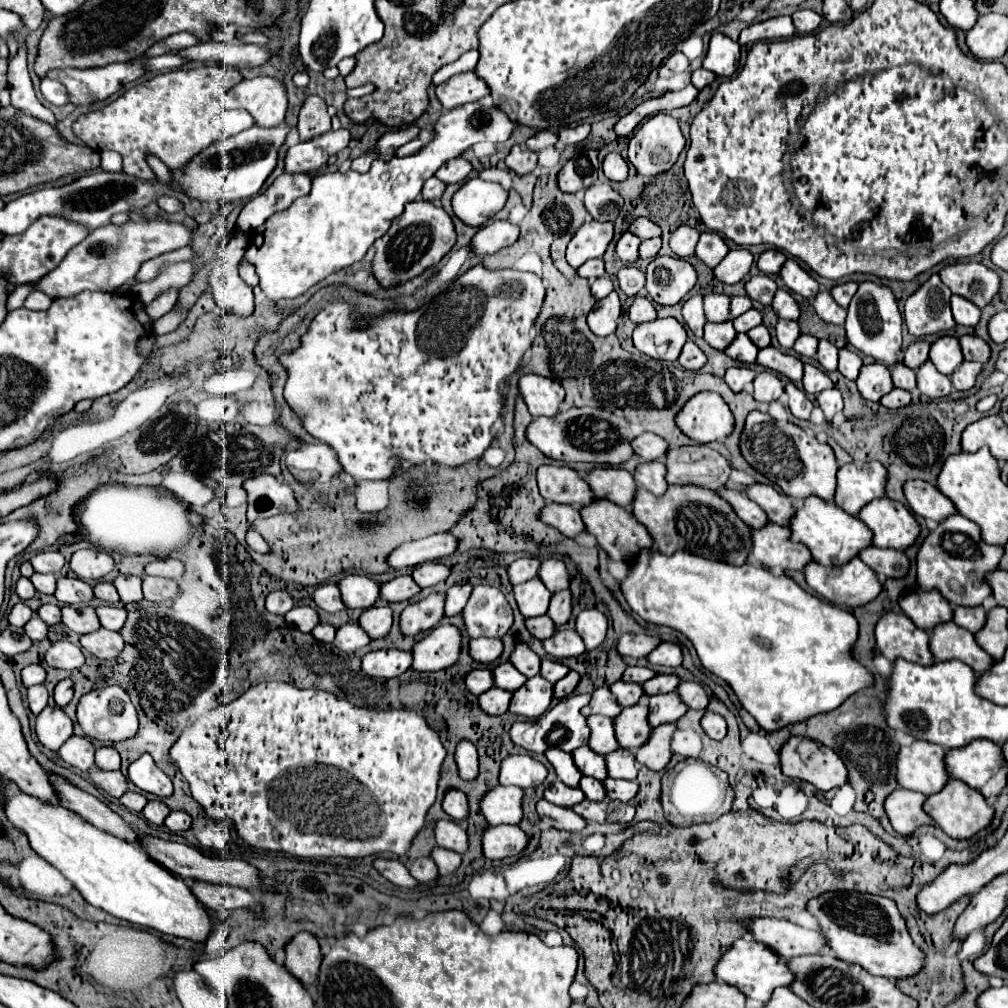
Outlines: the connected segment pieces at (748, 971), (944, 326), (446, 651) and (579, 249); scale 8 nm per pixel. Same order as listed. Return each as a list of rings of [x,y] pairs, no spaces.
[[[738,939],[718,961],[716,965],[716,977],[718,981],[724,981],[728,985],[738,987],[740,991],[744,991],[746,997],[768,1003],[772,997],[772,991],[776,987],[790,987],[794,983],[794,973],[788,967],[788,959],[778,957],[770,947],[766,947],[764,943],[758,941],[750,941],[750,939]]]
[[[932,275],[914,295],[906,299],[906,325],[910,335],[924,339],[942,335],[956,327],[950,311],[950,291],[938,275]]]
[[[438,625],[432,629],[424,639],[420,639],[412,653],[414,663],[412,669],[416,671],[440,671],[442,661],[448,665],[454,665],[460,657],[462,649],[462,633],[454,625]]]
[[[600,221],[584,223],[568,245],[566,261],[574,269],[578,269],[582,263],[586,263],[586,259],[602,257],[612,237],[614,237],[614,223],[600,223]]]

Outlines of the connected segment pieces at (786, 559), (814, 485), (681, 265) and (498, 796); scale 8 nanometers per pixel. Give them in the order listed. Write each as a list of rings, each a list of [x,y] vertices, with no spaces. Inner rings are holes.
[[[770,523],[760,531],[752,529],[752,541],[754,559],[768,569],[804,571],[804,567],[814,561],[810,549],[804,543],[790,539],[788,527]]]
[[[752,411],[746,419],[746,427],[740,437],[740,451],[744,459],[760,471],[766,479],[778,485],[792,499],[806,499],[816,495],[824,501],[834,499],[838,463],[830,445],[820,443],[816,437],[806,435],[792,423],[776,423],[770,415]]]
[[[656,257],[646,271],[648,295],[654,303],[664,307],[684,301],[696,281],[696,269],[678,257]]]
[[[498,785],[482,797],[480,809],[490,825],[502,825],[502,823],[520,825],[522,799],[524,799],[524,789]]]

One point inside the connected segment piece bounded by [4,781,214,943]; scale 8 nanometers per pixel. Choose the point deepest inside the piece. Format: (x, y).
(121, 878)

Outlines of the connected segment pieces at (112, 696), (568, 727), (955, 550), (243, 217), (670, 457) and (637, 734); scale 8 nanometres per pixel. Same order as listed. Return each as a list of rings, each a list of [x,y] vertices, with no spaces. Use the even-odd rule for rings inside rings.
[[[108,687],[106,691],[86,693],[78,703],[76,717],[78,717],[78,723],[80,723],[86,737],[98,739],[108,745],[118,743],[118,741],[126,741],[126,739],[134,737],[138,731],[136,709],[134,709],[128,693],[122,687]]]
[[[570,695],[568,699],[558,701],[552,709],[548,709],[544,715],[538,719],[528,719],[528,721],[516,721],[510,729],[510,737],[516,745],[532,751],[532,753],[544,753],[550,747],[558,747],[562,751],[572,753],[574,749],[582,747],[588,743],[590,729],[586,723],[586,717],[580,713],[582,707],[590,703],[590,695]]]
[[[956,513],[942,521],[938,529],[924,539],[918,553],[918,585],[924,591],[932,589],[940,591],[956,607],[978,607],[992,595],[986,575],[998,569],[1002,555],[1004,555],[1002,547],[994,547],[982,541],[980,527],[974,521],[968,521],[966,517],[960,517],[960,513]],[[952,579],[964,585],[966,589],[964,595],[958,595],[948,587]]]
[[[284,173],[284,175],[280,175],[264,193],[258,193],[256,197],[252,197],[244,205],[234,229],[230,229],[230,233],[224,239],[220,239],[220,247],[228,245],[228,241],[236,233],[240,233],[240,231],[248,233],[250,229],[258,229],[274,213],[288,209],[298,197],[308,195],[310,181],[312,181],[310,175],[306,175],[306,173]]]
[[[706,445],[670,449],[666,455],[670,485],[698,485],[718,491],[730,477],[730,463]]]
[[[644,697],[636,707],[626,707],[614,719],[616,723],[616,739],[622,749],[638,749],[642,747],[652,733],[648,723],[648,699]]]

